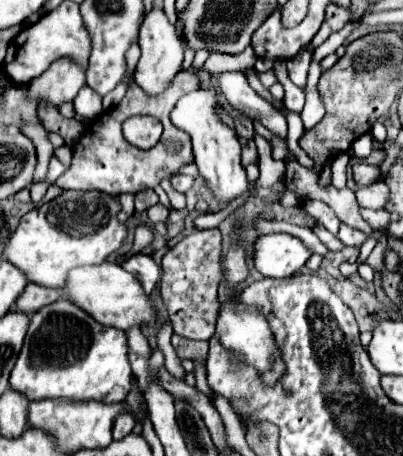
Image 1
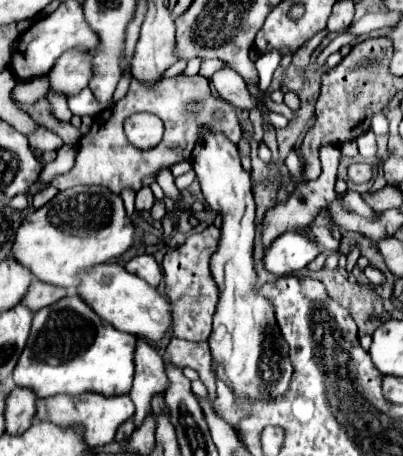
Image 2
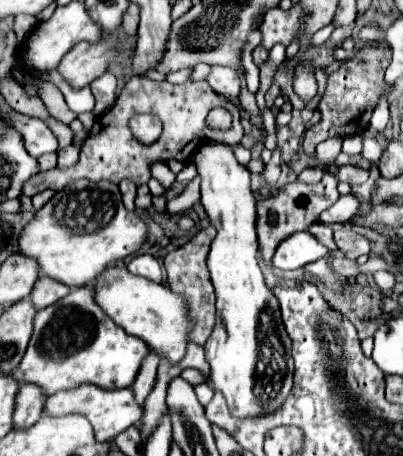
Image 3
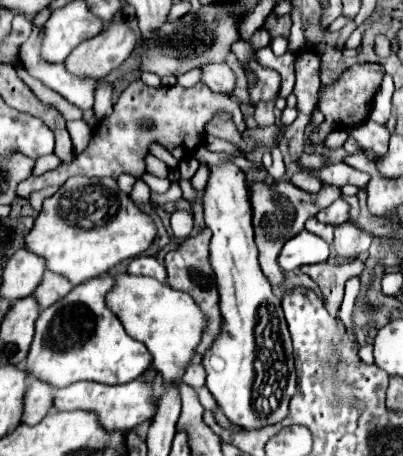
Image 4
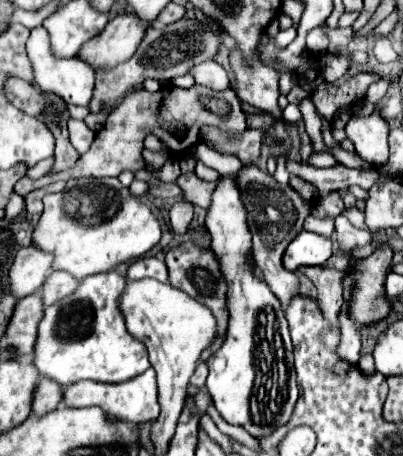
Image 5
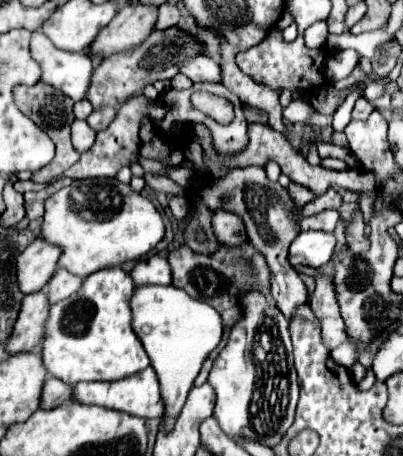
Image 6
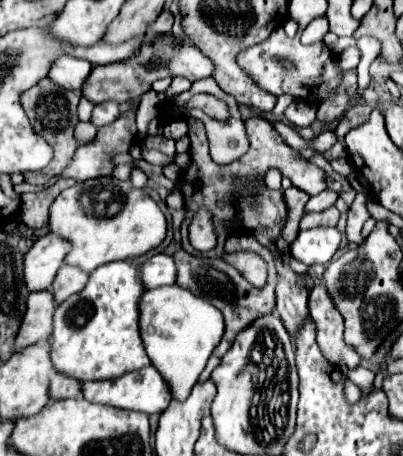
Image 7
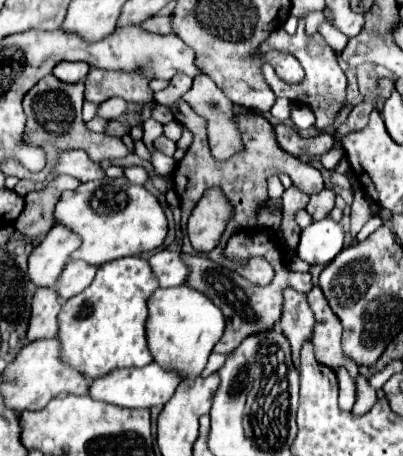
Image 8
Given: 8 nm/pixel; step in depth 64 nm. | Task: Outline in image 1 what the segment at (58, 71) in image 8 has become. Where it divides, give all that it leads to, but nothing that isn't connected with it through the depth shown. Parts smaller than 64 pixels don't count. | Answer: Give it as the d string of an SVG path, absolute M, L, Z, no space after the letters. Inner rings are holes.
M84 86L84 88L80 88L78 96L74 98L74 108L76 108L76 114L80 114L84 118L96 118L104 110L102 96L96 90L92 90L90 86Z

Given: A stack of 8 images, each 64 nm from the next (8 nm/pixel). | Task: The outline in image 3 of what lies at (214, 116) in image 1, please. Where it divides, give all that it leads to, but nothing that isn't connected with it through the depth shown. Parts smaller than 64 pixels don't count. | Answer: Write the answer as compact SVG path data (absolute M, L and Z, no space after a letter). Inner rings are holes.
M224 142L202 144L192 156L192 164L200 176L202 206L218 230L208 254L208 270L216 290L216 328L204 344L206 360L212 366L210 384L224 394L232 416L256 418L278 410L288 398L294 360L278 300L264 284L256 258L256 198L250 190L250 172L238 164L232 146Z

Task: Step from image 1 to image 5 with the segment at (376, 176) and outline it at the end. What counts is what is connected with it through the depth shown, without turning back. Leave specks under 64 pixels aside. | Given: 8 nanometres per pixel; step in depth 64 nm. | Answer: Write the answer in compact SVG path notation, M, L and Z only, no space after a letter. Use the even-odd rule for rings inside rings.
M286 162L286 168L292 176L300 176L312 182L318 188L320 196L326 196L334 190L346 190L352 184L368 190L380 176L378 170L352 170L342 164L336 164L332 168L312 168L304 162Z

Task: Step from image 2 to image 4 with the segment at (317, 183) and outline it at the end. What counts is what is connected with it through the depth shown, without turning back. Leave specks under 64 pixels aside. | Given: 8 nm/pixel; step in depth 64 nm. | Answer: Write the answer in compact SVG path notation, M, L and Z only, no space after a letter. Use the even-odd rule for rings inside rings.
M336 130L336 132L332 132L326 140L324 140L324 146L328 148L328 150L336 150L336 148L342 148L342 144L346 142L346 138L348 138L348 134L346 134L346 130ZM254 182L254 186L250 188L250 198L252 198L252 208L254 208L256 244L258 244L258 252L260 252L258 260L260 260L260 268L264 272L264 276L270 280L272 286L284 282L284 272L278 266L276 258L280 254L280 248L286 244L286 240L290 240L292 236L302 232L306 220L314 218L316 212L320 212L320 208L326 208L328 204L332 204L332 200L336 200L340 196L342 196L340 188L332 188L332 186L322 186L320 192L310 194L310 192L296 188L290 182L276 182L270 186L266 182Z

